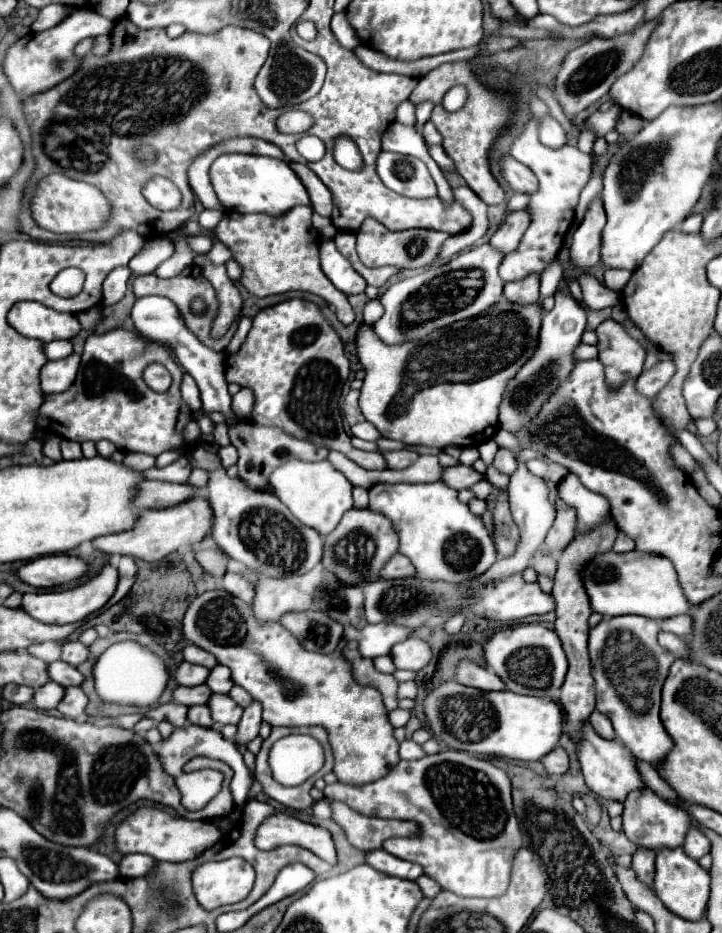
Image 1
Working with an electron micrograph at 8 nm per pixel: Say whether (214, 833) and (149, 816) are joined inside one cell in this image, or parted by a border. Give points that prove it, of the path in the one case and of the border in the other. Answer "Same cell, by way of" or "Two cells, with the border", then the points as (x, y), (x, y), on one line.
Same cell, by way of (160, 829), (143, 828)

